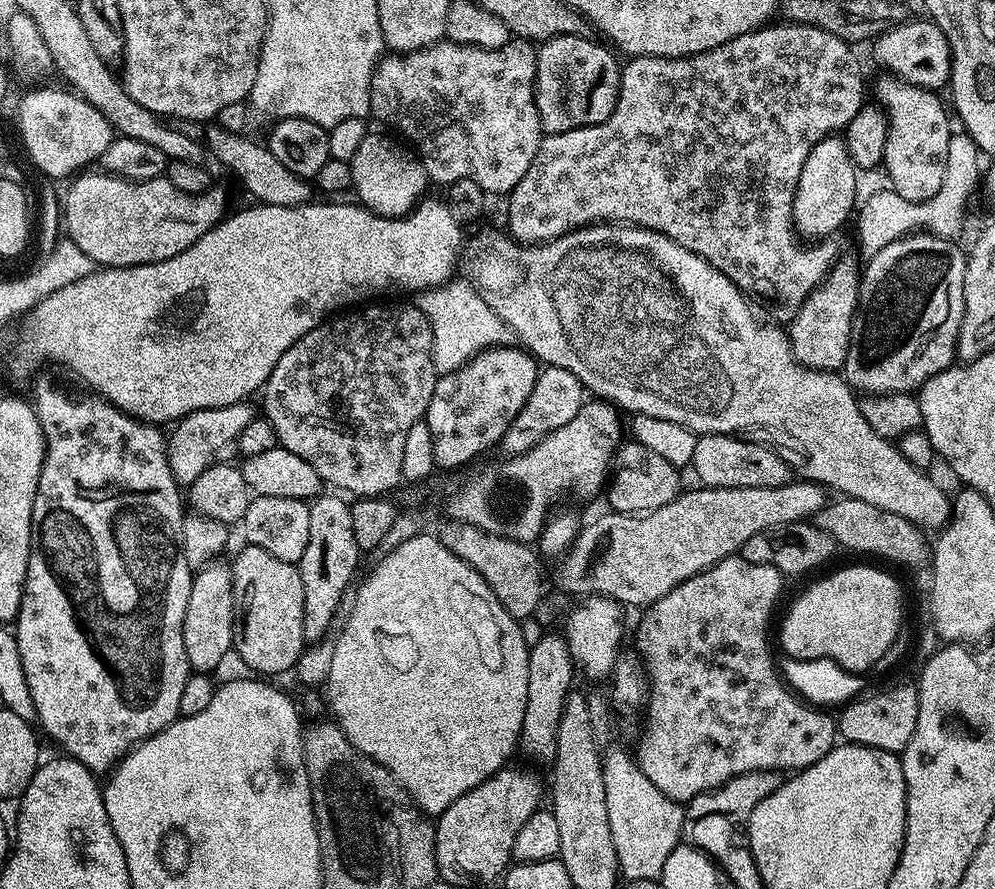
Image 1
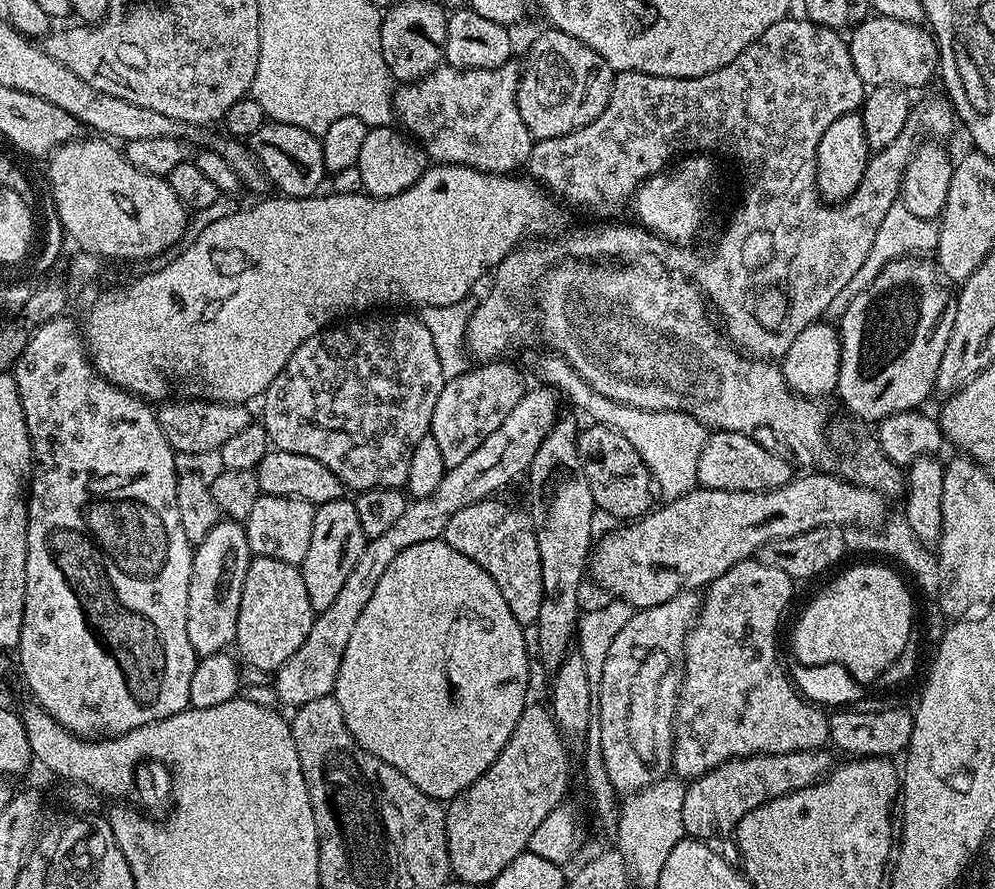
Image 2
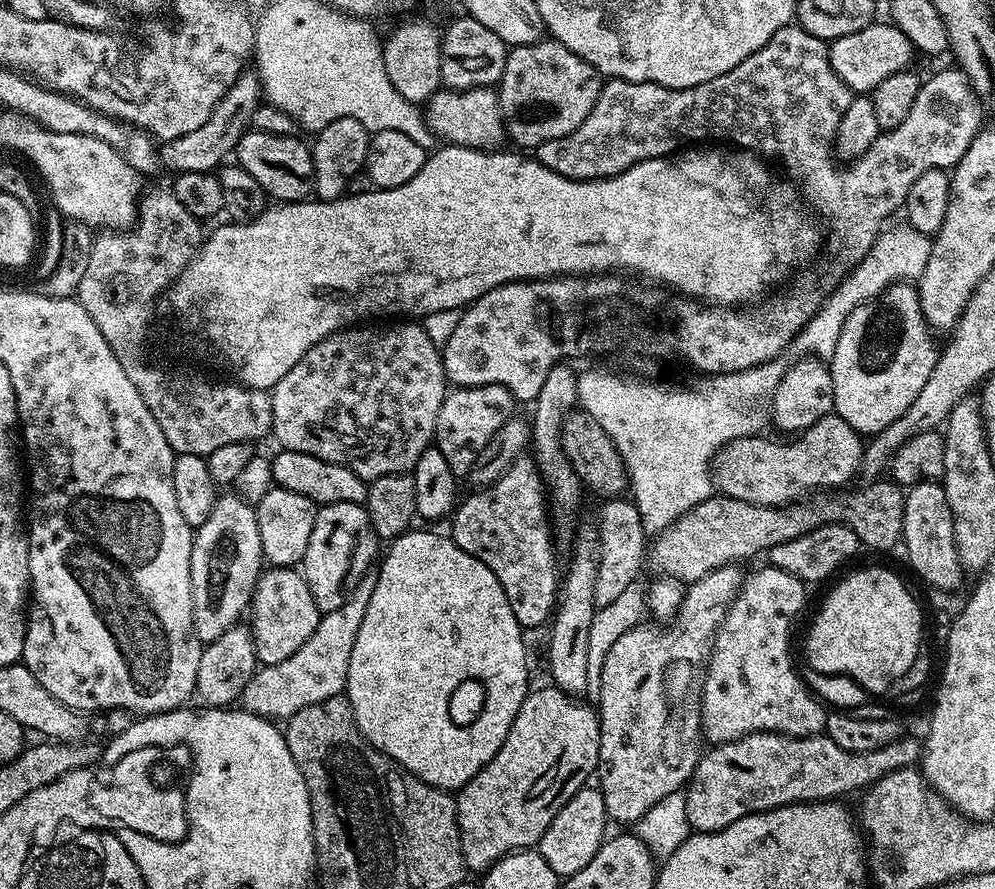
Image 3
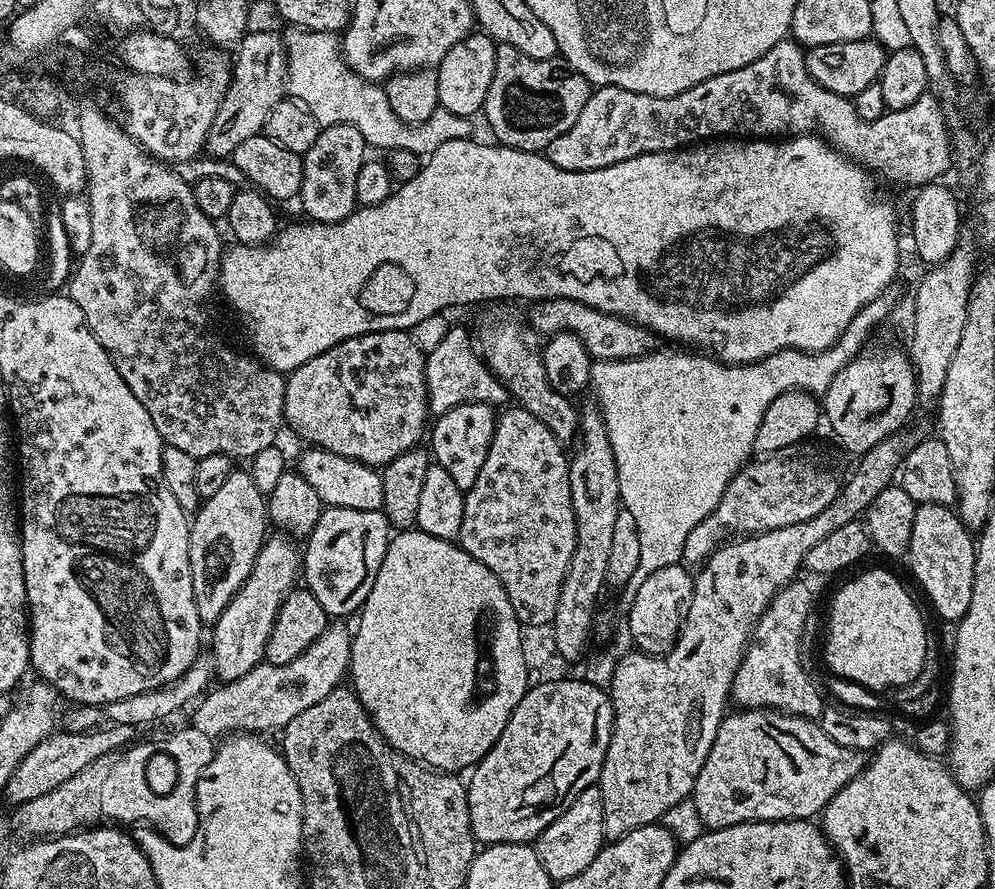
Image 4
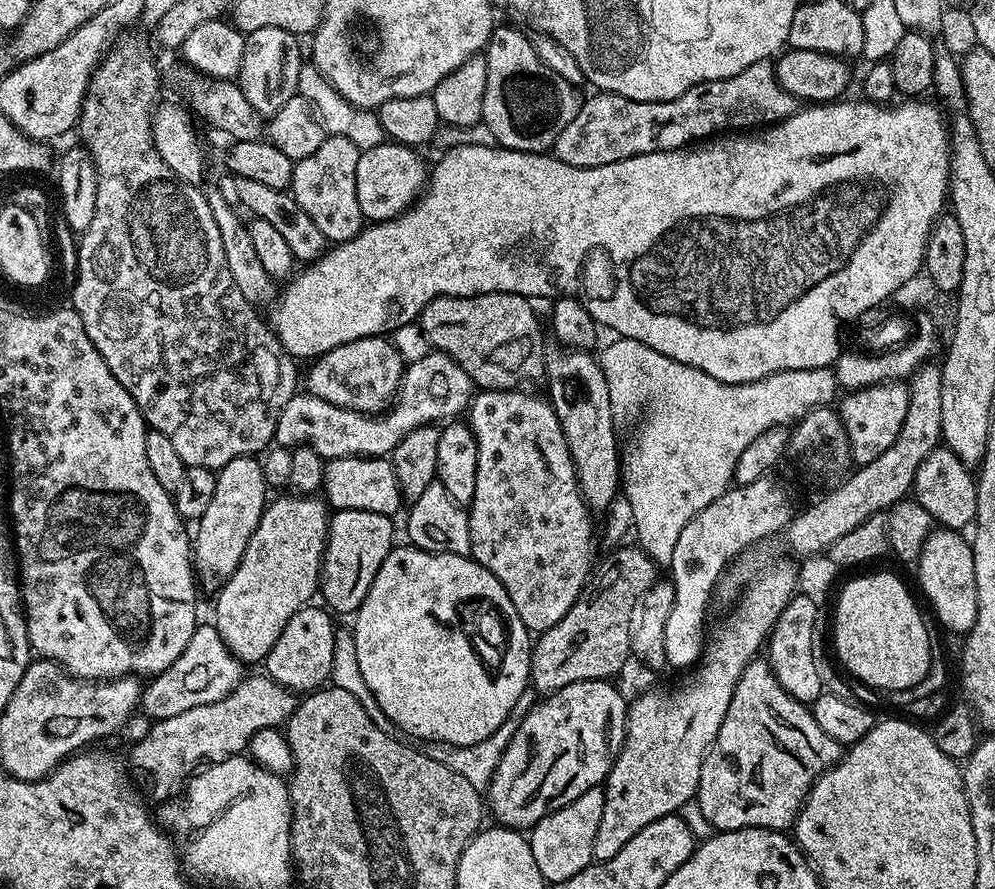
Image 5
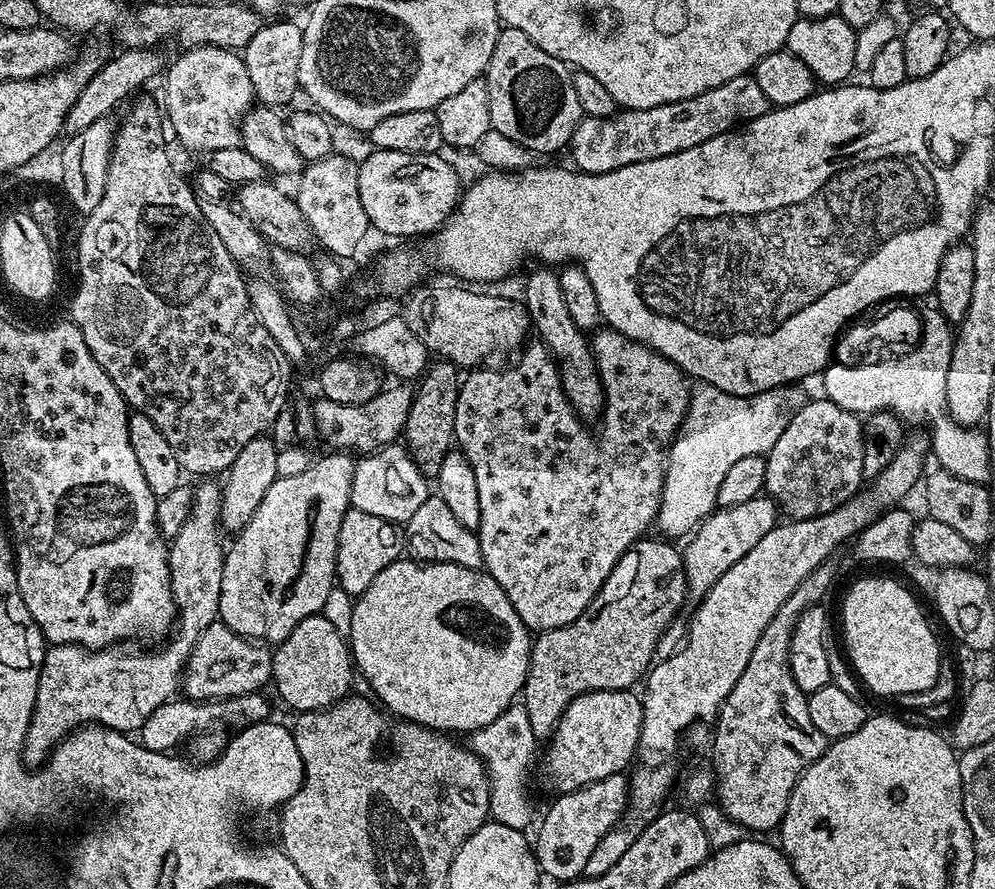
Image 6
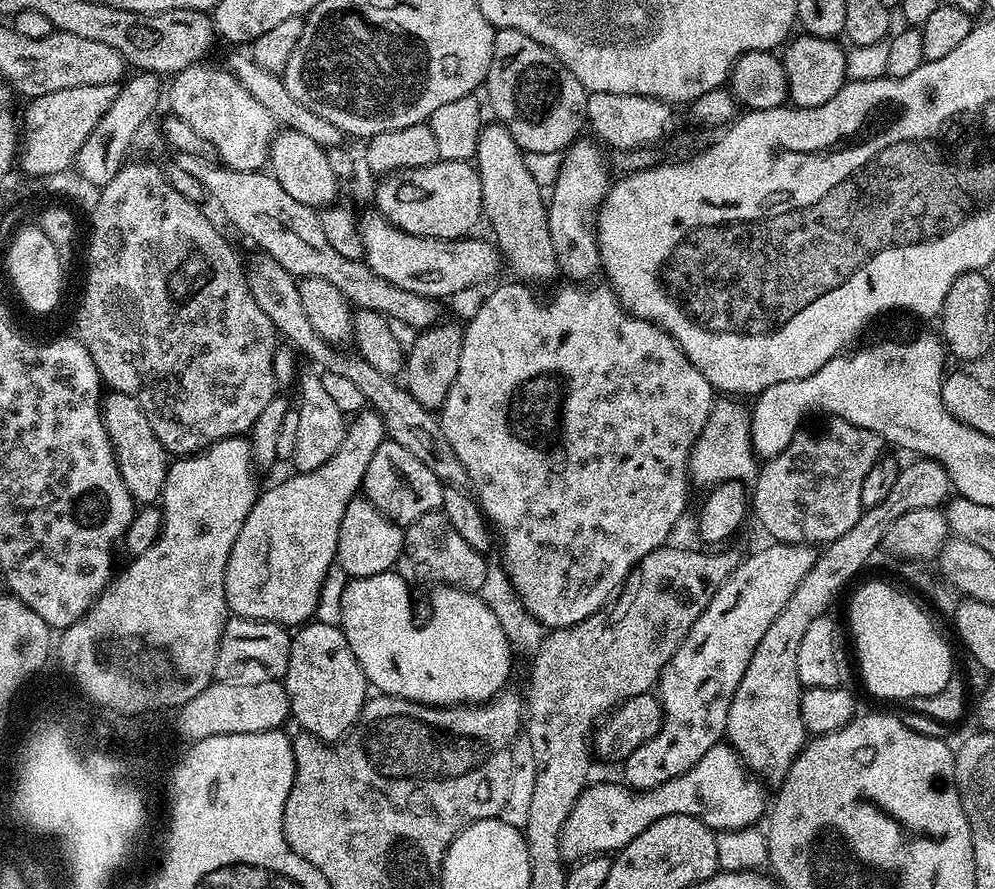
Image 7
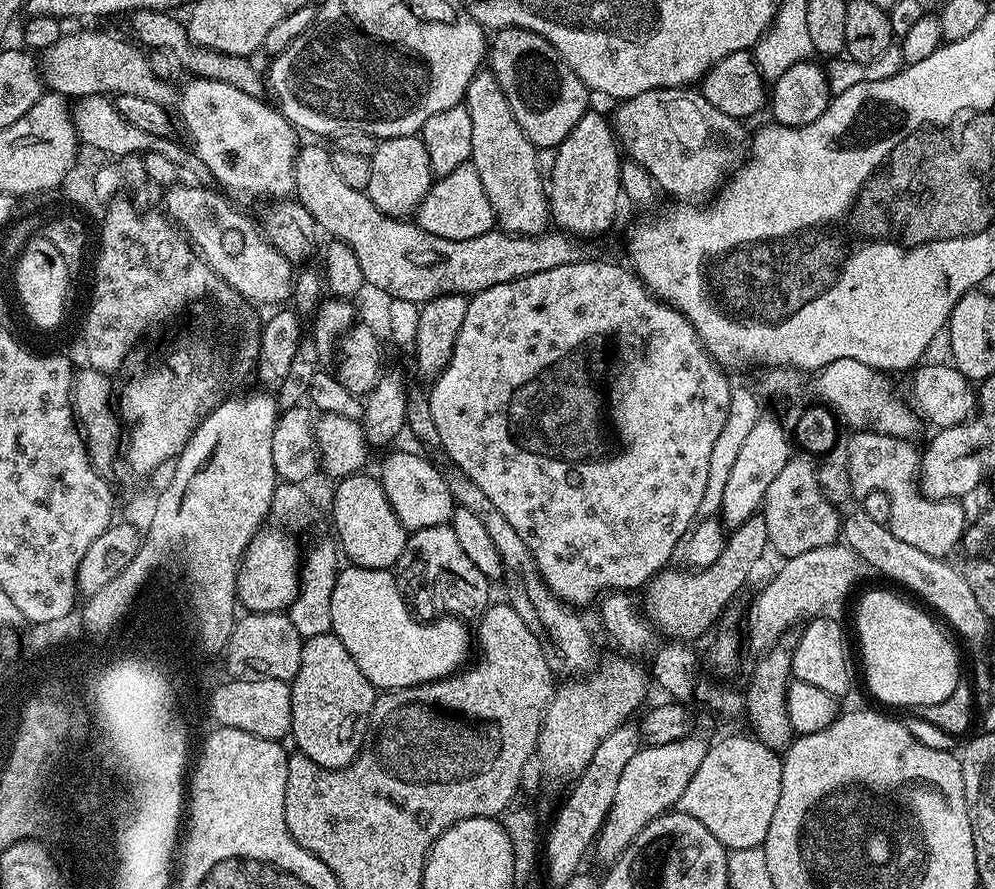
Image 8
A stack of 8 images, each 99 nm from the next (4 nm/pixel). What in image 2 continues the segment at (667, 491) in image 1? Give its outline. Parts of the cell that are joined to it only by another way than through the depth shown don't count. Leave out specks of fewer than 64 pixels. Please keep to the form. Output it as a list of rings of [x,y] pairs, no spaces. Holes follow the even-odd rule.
[[[589,423],[579,429],[576,445],[582,458],[582,470],[586,470],[586,482],[590,482],[590,494],[594,494],[597,509],[616,516],[617,521],[632,522],[645,515],[653,507],[654,481],[646,462],[614,430],[605,424]]]

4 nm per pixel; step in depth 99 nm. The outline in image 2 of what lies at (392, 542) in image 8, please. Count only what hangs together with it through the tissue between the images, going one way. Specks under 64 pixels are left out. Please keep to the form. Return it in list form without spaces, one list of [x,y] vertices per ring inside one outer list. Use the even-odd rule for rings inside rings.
[[[341,498],[317,507],[310,550],[306,550],[306,558],[298,565],[306,582],[306,594],[310,594],[313,613],[326,610],[326,606],[334,603],[334,597],[341,592],[350,570],[354,570],[354,562],[358,562],[358,554],[362,554],[365,543],[362,522],[358,522],[358,510],[351,499]]]

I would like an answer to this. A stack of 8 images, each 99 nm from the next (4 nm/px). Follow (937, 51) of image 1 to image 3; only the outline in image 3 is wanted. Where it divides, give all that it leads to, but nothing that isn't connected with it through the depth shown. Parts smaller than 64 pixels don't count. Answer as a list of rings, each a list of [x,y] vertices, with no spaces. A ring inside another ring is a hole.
[[[891,22],[867,24],[862,30],[854,34],[846,34],[842,38],[828,44],[830,66],[842,82],[856,94],[871,94],[882,78],[890,78],[890,74],[898,74],[909,67],[914,57],[914,49],[910,38],[902,34]]]

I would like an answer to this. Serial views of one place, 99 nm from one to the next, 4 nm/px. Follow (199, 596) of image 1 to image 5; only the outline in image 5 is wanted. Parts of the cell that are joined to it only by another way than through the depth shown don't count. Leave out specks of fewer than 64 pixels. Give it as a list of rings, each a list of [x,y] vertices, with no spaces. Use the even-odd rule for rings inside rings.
[[[256,456],[234,458],[216,472],[214,498],[194,528],[194,575],[199,587],[211,594],[219,593],[224,583],[238,570],[250,534],[258,530],[258,522],[270,500],[270,489],[264,477],[263,463]]]

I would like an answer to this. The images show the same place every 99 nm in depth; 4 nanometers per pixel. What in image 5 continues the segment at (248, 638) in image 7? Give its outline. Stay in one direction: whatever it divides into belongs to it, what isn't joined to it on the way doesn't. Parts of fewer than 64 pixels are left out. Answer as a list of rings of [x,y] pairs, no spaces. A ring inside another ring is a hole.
[[[210,622],[197,623],[190,642],[186,642],[186,650],[182,650],[182,654],[178,654],[178,658],[174,658],[174,662],[166,666],[166,670],[151,677],[143,685],[139,711],[154,722],[174,718],[174,714],[194,710],[194,706],[218,702],[237,688],[245,674],[243,661],[237,659],[226,646],[216,626]]]

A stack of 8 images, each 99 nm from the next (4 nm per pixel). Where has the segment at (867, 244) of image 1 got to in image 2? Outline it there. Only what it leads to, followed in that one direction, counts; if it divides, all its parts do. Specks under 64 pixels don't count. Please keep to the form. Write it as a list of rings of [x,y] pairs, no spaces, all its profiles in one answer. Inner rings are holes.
[[[897,202],[894,206],[890,206],[890,210],[886,210],[886,216],[878,225],[878,234],[874,234],[874,242],[870,245],[870,254],[866,254],[861,268],[854,273],[854,278],[850,278],[850,282],[846,282],[846,286],[842,286],[838,298],[834,298],[834,302],[830,302],[827,315],[833,316],[832,318],[843,316],[850,301],[858,294],[862,294],[862,290],[866,290],[870,286],[870,282],[874,282],[874,278],[878,278],[878,274],[890,262],[900,260],[904,256],[935,253],[939,237],[940,225],[936,220],[918,218],[918,214],[910,214],[910,210],[906,210],[903,202]]]

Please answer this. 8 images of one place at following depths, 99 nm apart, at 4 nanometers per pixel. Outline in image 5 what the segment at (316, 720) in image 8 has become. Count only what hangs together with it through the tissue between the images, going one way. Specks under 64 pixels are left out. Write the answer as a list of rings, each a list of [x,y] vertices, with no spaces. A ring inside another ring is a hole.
[[[309,606],[298,610],[298,614],[294,614],[294,618],[286,622],[286,630],[278,634],[278,642],[270,646],[270,654],[266,654],[262,661],[262,668],[267,676],[275,684],[289,688],[293,694],[315,692],[316,689],[325,687],[330,680],[337,625],[332,624],[333,617],[323,607],[316,607]]]

